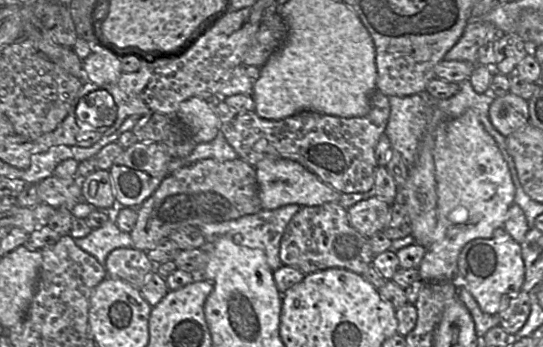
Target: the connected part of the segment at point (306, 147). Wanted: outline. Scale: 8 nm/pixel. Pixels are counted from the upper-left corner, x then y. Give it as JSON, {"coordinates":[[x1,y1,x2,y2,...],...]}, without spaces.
{"coordinates":[[376,90,371,96,371,108,363,117,344,118,301,112,282,120,259,117,255,111,240,112,230,108,220,95,206,100,220,120,220,131,239,158,252,167,266,158,290,159,315,174,339,193,363,193,372,190,375,182,375,147,390,116,388,97]]}

